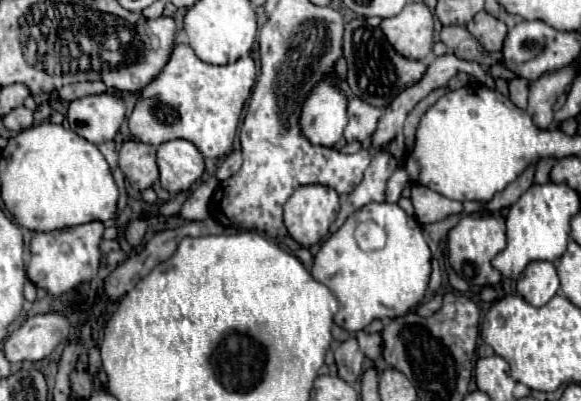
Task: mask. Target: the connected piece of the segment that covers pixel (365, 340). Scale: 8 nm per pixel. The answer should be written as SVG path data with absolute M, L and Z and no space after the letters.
M359 330L359 332L355 334L355 338L359 340L361 350L365 352L365 356L367 356L371 362L375 362L375 360L381 356L381 352L383 352L383 348L381 348L381 334L367 334L367 332Z

